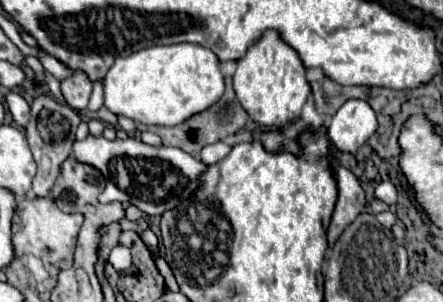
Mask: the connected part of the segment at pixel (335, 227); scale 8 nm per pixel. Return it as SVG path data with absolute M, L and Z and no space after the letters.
M333 163L331 171L339 189L339 197L329 227L329 243L333 245L333 241L345 231L345 227L365 209L365 191L361 189L357 177L339 163Z

